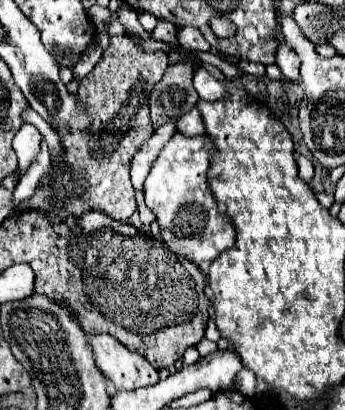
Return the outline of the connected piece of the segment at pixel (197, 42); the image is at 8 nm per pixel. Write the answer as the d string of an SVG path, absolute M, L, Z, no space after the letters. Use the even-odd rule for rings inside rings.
M184 27L184 29L178 29L178 39L180 39L180 45L186 47L186 49L198 49L198 51L208 51L208 41L204 39L202 33L198 33L196 29L192 27Z

